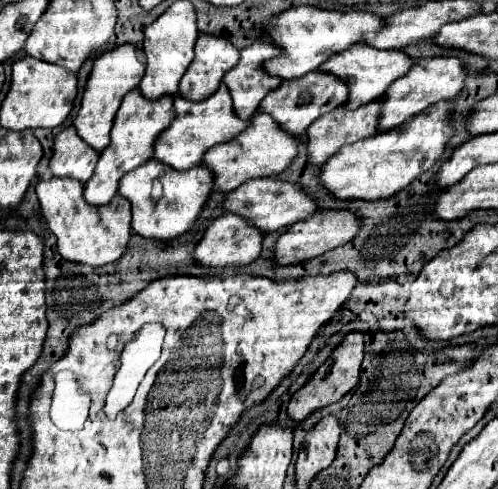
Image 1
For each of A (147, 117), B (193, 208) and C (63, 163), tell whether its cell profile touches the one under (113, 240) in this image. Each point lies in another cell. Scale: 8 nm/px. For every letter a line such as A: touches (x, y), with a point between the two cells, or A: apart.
A: touches (93, 204)
B: touches (130, 209)
C: touches (67, 176)

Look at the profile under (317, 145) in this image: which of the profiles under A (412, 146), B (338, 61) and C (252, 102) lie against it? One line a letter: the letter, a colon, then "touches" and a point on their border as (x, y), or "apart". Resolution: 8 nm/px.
A: touches (348, 144)
B: touches (360, 105)
C: apart

